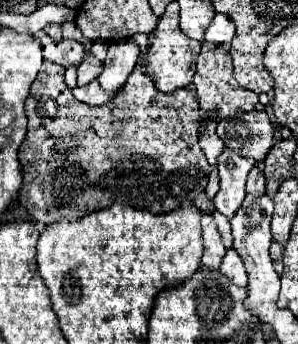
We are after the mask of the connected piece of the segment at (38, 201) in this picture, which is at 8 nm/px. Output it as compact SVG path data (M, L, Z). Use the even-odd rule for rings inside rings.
M145 54L139 58L119 94L101 106L89 106L75 100L63 80L65 68L49 60L43 62L25 102L29 126L19 148L19 160L23 166L19 202L27 208L33 220L45 226L61 218L79 220L85 214L103 210L115 202L143 208L153 214L165 214L179 208L183 202L191 202L205 190L211 166L199 146L199 102L187 88L171 94L159 92L151 78L143 72L141 60L145 58Z

